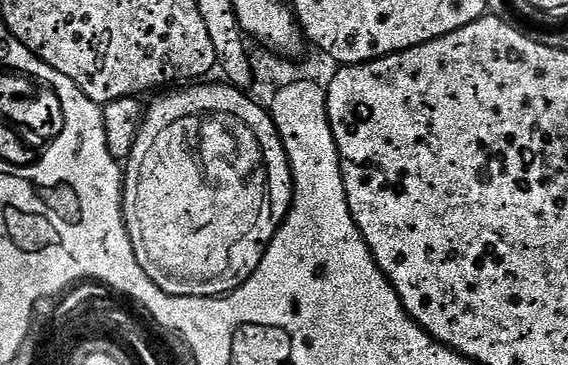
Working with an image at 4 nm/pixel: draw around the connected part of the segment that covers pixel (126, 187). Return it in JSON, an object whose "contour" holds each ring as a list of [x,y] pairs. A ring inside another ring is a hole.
{"contour":[[[197,82],[192,86],[185,86],[182,92],[169,90],[161,96],[153,105],[146,107],[143,119],[137,130],[137,137],[133,140],[133,149],[129,159],[123,164],[123,195],[121,197],[121,216],[123,224],[129,227],[128,247],[131,249],[132,259],[137,260],[140,267],[140,275],[151,274],[151,283],[159,282],[158,289],[171,296],[183,298],[203,298],[204,296],[227,296],[237,288],[249,281],[255,274],[255,270],[261,265],[261,259],[265,257],[265,250],[273,240],[273,235],[281,228],[281,223],[289,215],[289,205],[293,203],[293,171],[289,168],[289,159],[285,148],[281,145],[281,135],[273,124],[273,117],[265,112],[252,100],[251,95],[238,88],[234,88],[228,82],[221,84],[205,84],[209,82]],[[199,110],[221,110],[221,116],[213,118],[227,118],[227,112],[233,112],[241,118],[245,118],[257,132],[259,144],[257,152],[261,158],[261,164],[257,162],[255,168],[247,168],[247,164],[253,162],[251,152],[255,142],[251,134],[243,128],[241,136],[241,148],[233,150],[231,140],[227,138],[227,132],[221,128],[221,150],[225,156],[221,158],[221,166],[209,166],[207,172],[209,180],[207,186],[197,174],[197,168],[187,158],[185,150],[179,148],[179,142],[175,140],[175,134],[169,130],[156,144],[153,138],[159,138],[159,130],[169,124],[179,124],[187,120],[197,120]]]}

